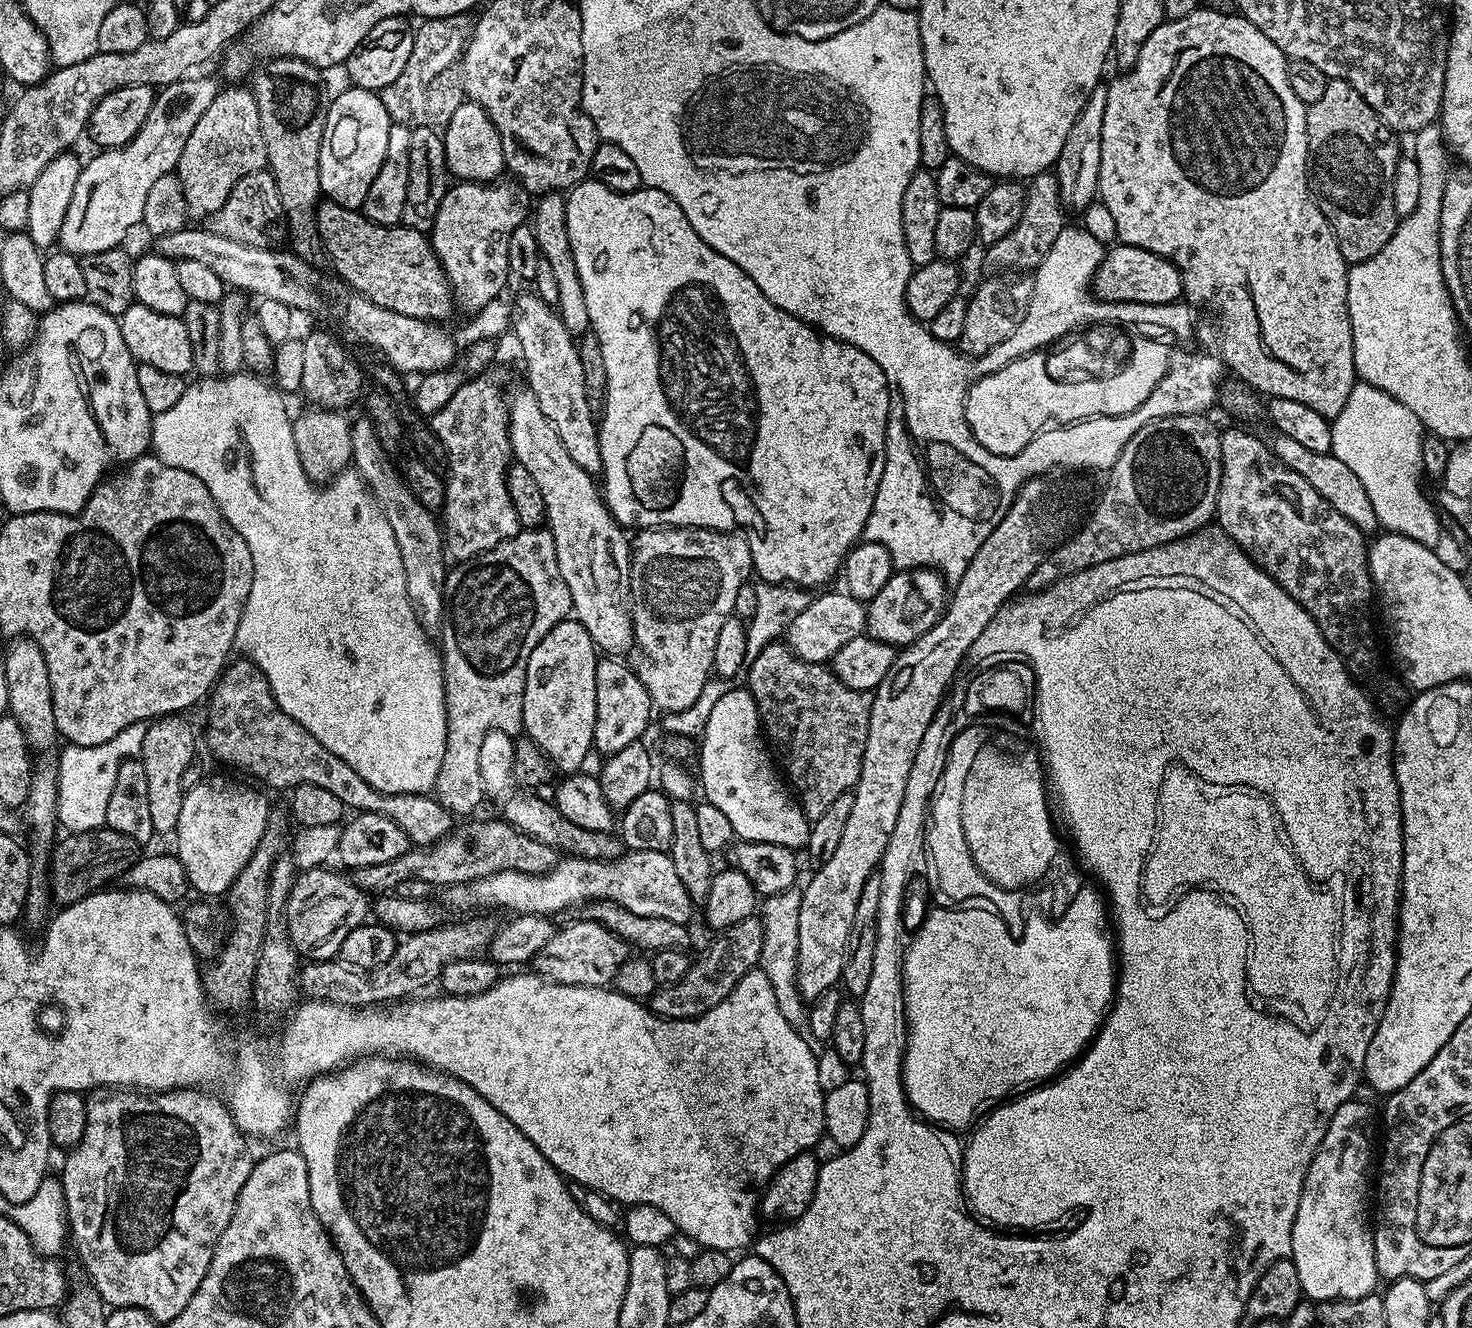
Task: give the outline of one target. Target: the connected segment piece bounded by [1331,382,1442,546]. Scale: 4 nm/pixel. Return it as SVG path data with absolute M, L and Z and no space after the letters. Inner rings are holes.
M1357 382L1331 426L1331 453L1346 462L1346 466L1358 474L1362 486L1366 486L1380 528L1384 532L1402 534L1419 544L1439 545L1442 516L1420 485L1420 476L1425 475L1422 446L1426 429L1418 414L1402 406L1402 402L1386 394L1386 390Z

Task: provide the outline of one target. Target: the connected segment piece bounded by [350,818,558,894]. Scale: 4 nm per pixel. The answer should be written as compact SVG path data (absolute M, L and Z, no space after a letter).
M503 818L475 820L461 823L464 824L461 828L460 825L453 827L450 835L437 844L412 846L398 858L390 858L390 862L351 869L352 881L369 894L388 894L402 886L402 882L411 880L430 882L433 886L447 886L465 884L499 872L521 872L533 876L549 872L556 864L558 853L555 848L546 846L546 842L538 842L538 838L530 838L518 832Z

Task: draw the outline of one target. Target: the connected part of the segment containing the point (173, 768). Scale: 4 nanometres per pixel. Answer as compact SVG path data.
M180 714L159 717L148 724L146 738L138 759L146 766L146 786L150 797L150 822L153 833L175 833L178 816L181 813L185 789L182 786L182 774L186 766L197 755L196 736L190 725Z

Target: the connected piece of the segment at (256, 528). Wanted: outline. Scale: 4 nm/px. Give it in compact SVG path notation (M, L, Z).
M251 370L224 374L219 378L193 379L175 406L153 415L151 451L162 462L166 462L166 466L174 466L197 476L206 490L210 490L214 502L218 502L226 522L230 522L230 526L238 530L246 546L250 546L250 558L254 558L254 582L242 610L234 648L237 653L240 652L241 657L251 660L262 670L281 710L310 734L314 734L314 738L318 738L318 742L322 742L326 750L350 762L350 766L354 766L354 770L358 770L358 774L362 774L362 778L366 778L366 782L370 782L374 790L382 790L386 794L431 793L436 787L448 737L448 715L444 705L444 662L437 645L435 648L428 641L431 640L429 633L424 631L412 608L406 590L406 570L402 566L402 554L398 554L394 530L390 530L390 522L386 522L384 511L380 509L368 483L359 472L345 470L323 486L317 486L308 477L298 458L298 446L294 446L293 417L288 416L288 408L284 405L285 397L269 381L268 385L264 380L267 379Z

